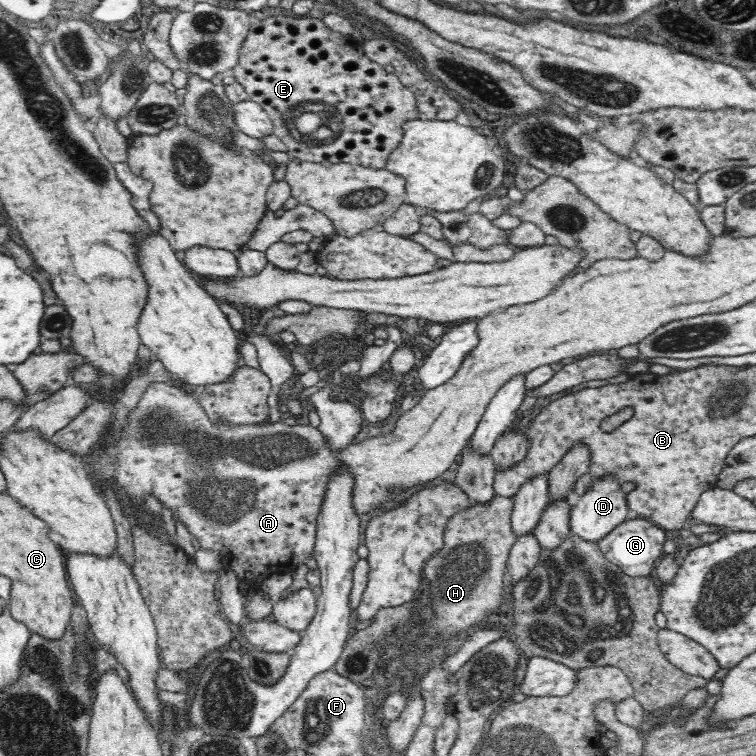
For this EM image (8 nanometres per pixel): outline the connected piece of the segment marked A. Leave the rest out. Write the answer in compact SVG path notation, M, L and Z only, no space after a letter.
M152 382L148 384L148 390L143 392L144 396L140 398L138 407L131 413L131 421L123 433L123 438L120 443L114 443L114 440L108 438L105 445L95 447L91 454L82 457L83 464L89 470L92 480L95 479L99 484L104 484L110 481L112 486L119 484L126 490L126 494L144 498L145 494L154 494L158 497L162 504L168 505L172 509L174 519L181 520L184 523L190 534L193 536L195 544L200 544L202 547L214 549L218 555L222 556L224 566L230 570L234 570L238 574L238 580L242 584L244 593L249 593L250 589L255 589L256 584L262 584L263 577L268 573L278 571L286 572L304 562L304 555L313 551L315 524L320 514L320 502L324 498L324 490L326 490L326 480L330 476L330 472L334 470L334 458L326 448L324 448L324 437L320 435L318 428L312 428L310 425L297 425L288 427L283 421L278 421L274 416L271 420L261 424L252 424L252 426L216 426L206 413L202 411L202 407L198 405L198 401L192 394L180 391L180 388L174 387L170 383Z

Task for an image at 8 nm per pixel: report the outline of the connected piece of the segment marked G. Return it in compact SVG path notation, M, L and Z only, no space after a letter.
M628 518L612 527L602 538L597 540L597 545L602 554L616 566L619 566L630 576L654 576L656 563L664 555L663 548L668 536L666 529L658 528L654 522L646 519Z

